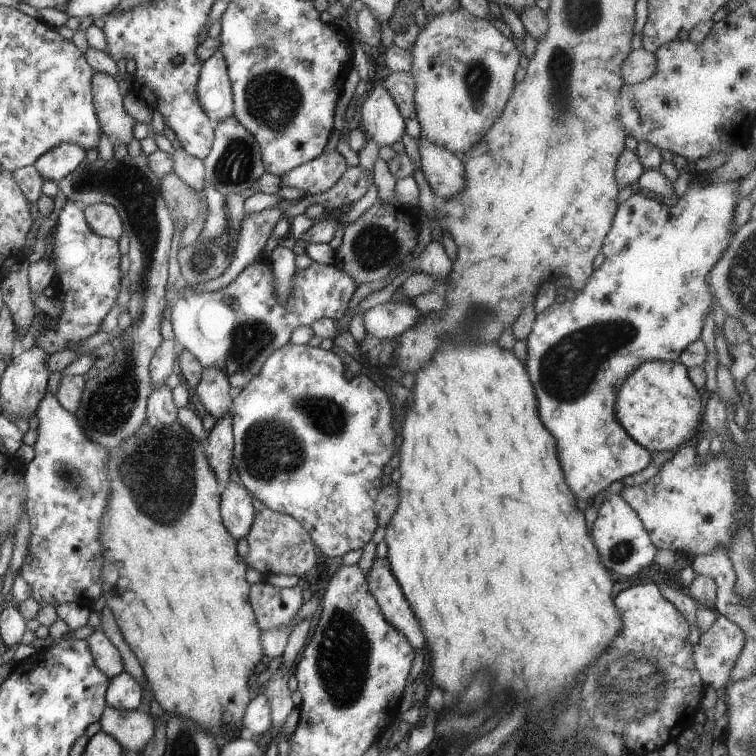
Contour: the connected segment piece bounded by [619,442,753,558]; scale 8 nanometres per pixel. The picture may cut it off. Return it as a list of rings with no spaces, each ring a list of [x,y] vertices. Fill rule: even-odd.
[[[687,442],[673,456],[661,464],[658,472],[636,486],[623,486],[619,498],[636,512],[651,544],[658,549],[680,552],[681,555],[701,556],[717,547],[729,550],[731,537],[739,530],[735,525],[740,520],[750,525],[750,514],[753,508],[747,492],[735,496],[733,476],[729,458],[723,456],[723,450],[713,458],[709,452],[704,461],[697,461],[694,442]]]

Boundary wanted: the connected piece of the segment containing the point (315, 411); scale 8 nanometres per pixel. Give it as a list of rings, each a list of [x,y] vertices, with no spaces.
[[[287,343],[267,356],[259,372],[233,395],[231,406],[231,426],[234,440],[232,464],[237,471],[241,484],[265,508],[292,516],[297,522],[300,522],[301,528],[309,534],[318,555],[321,554],[327,556],[327,558],[339,558],[346,552],[361,549],[371,539],[375,528],[377,528],[375,498],[381,490],[381,476],[383,476],[381,468],[391,458],[391,452],[394,454],[396,451],[393,446],[393,438],[395,438],[397,432],[391,430],[393,428],[391,426],[393,418],[391,418],[392,411],[387,394],[364,374],[355,371],[347,378],[345,369],[346,366],[341,362],[341,358],[330,350],[326,351],[307,344],[294,345]]]

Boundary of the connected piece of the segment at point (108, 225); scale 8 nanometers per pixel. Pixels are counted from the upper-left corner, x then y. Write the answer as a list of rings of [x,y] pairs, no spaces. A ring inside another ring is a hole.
[[[89,204],[84,207],[83,216],[89,230],[97,236],[113,238],[117,241],[123,232],[119,213],[110,204]]]

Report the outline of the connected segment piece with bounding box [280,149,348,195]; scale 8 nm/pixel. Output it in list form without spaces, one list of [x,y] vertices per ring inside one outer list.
[[[337,149],[325,150],[319,156],[289,170],[280,177],[282,186],[291,186],[309,194],[329,190],[347,168],[345,158]]]

